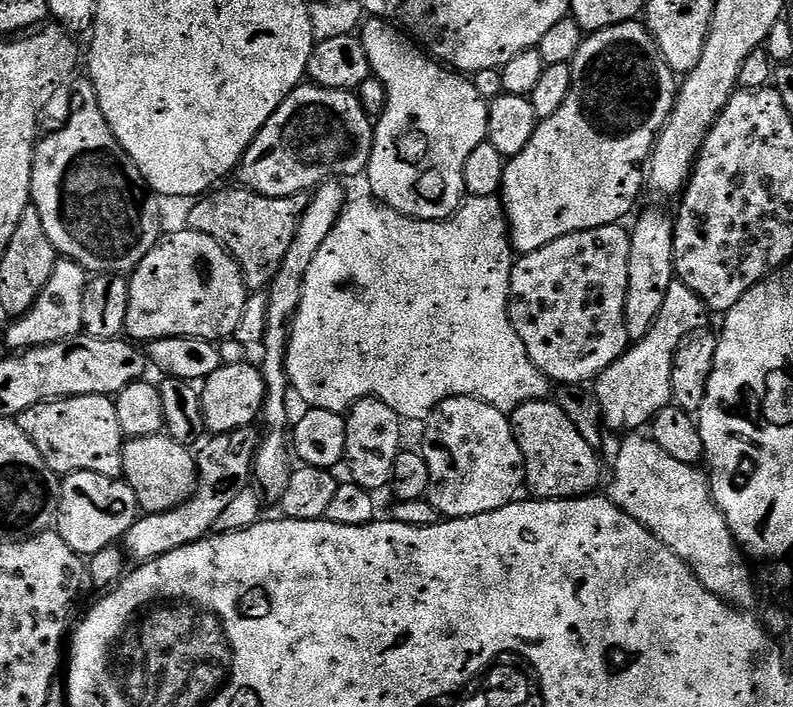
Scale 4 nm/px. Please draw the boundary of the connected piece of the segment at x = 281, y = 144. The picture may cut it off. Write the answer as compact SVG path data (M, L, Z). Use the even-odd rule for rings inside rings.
M311 82L301 83L300 87L282 102L282 106L278 106L266 126L262 126L254 142L250 142L246 154L240 160L239 183L263 196L286 198L311 193L333 178L356 176L359 172L360 175L367 173L375 133L373 117L368 115L364 103L355 91L343 92L333 88L321 88Z

